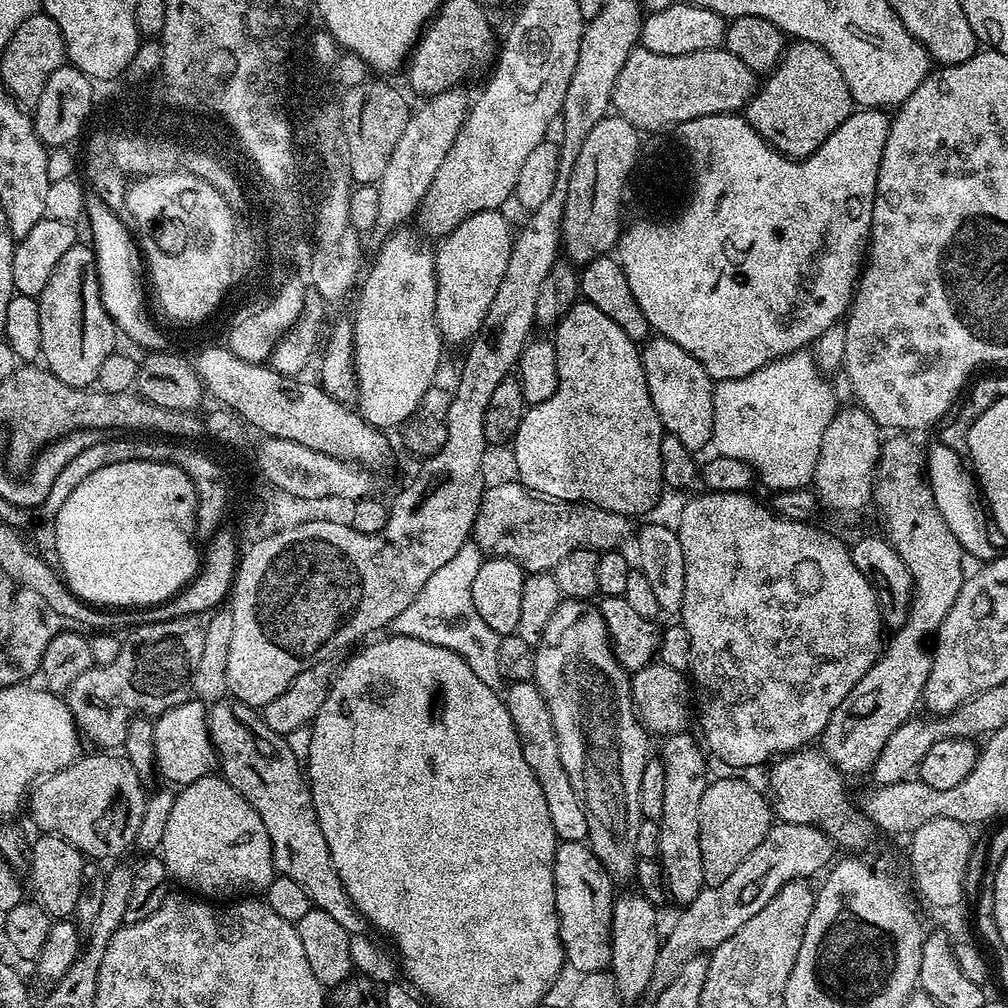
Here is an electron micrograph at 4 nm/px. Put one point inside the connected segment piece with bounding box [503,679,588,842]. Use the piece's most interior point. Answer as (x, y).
(528, 710)

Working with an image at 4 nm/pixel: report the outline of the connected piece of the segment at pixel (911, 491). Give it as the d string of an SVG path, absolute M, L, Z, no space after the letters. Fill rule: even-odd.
M892 434L880 445L880 463L876 465L876 482L874 485L874 508L880 511L884 519L883 535L888 543L898 550L902 562L906 562L906 570L912 575L912 606L908 610L908 617L901 628L891 633L890 639L883 645L880 656L869 668L869 672L861 678L856 686L850 690L847 698L834 709L823 735L818 740L822 754L834 765L839 772L867 773L876 765L876 759L888 745L888 740L905 724L913 719L912 712L922 704L926 678L930 674L932 665L932 648L929 641L935 637L940 623L950 614L950 606L954 606L954 598L958 598L958 590L962 590L966 579L964 561L966 556L960 549L958 539L950 532L949 526L939 513L938 503L934 500L931 486L926 479L925 453L912 441L908 434Z

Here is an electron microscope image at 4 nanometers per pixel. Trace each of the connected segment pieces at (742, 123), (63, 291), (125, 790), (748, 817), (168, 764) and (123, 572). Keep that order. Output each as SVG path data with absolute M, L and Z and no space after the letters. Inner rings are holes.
M879 108L853 111L846 118L846 122L842 122L842 126L838 126L838 130L834 130L834 134L830 134L830 138L826 138L826 142L822 142L818 150L814 150L814 154L804 157L803 160L783 156L777 148L756 133L754 126L750 126L750 122L743 115L731 112L694 118L685 124L677 124L667 134L657 135L653 139L656 141L649 148L647 145L646 151L637 159L635 171L630 177L630 199L626 204L626 216L627 219L629 216L632 220L640 221L623 229L618 245L618 259L626 274L626 282L630 282L630 290L634 293L638 306L642 306L642 314L646 314L649 329L657 336L670 338L670 342L678 342L678 346L689 352L713 381L719 382L746 378L746 374L754 374L754 370L770 362L815 345L816 339L826 334L826 330L837 327L852 306L862 265L866 260L866 249L872 235L878 170L882 162L882 150L886 146L889 123L889 113ZM651 168L660 179L660 188L652 189L644 185L644 176L640 172L648 172ZM648 200L652 200L652 216L657 221L644 220L648 216Z
M78 242L62 254L46 290L38 298L42 318L43 367L66 386L88 388L99 378L102 362L117 347L118 329L100 297L100 276L96 273L96 253L87 243Z
M81 755L70 766L41 779L26 800L26 812L44 834L61 836L85 857L120 856L136 843L146 799L145 781L119 755Z
M739 775L724 776L721 780L713 779L707 790L702 794L702 802L698 805L698 838L701 842L702 870L704 871L704 883L711 886L726 882L742 862L746 862L746 854L754 850L766 838L766 834L772 829L774 823L774 809L769 797L764 796L752 784L739 780Z
M189 698L184 703L155 717L153 736L156 755L154 768L157 773L161 772L169 780L167 781L169 785L193 784L198 782L198 778L213 775L218 757L208 733L208 708L205 701Z
M131 460L130 462L114 462L114 466L102 466L102 470L94 470L94 474L90 474L90 478L84 479L74 489L74 494L70 494L70 498L66 498L66 502L62 502L62 510L58 510L56 519L58 568L68 589L85 604L107 606L113 610L127 610L164 603L165 600L175 596L196 575L198 571L198 548L196 552L196 547L198 547L196 541L196 484L173 464Z

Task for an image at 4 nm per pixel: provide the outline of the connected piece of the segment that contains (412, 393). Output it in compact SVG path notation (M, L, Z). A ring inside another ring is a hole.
M397 230L379 245L380 253L376 256L376 261L372 264L372 269L363 277L359 285L360 301L356 304L356 316L352 320L354 330L354 346L356 347L356 400L358 401L358 411L368 423L381 430L399 429L404 420L410 418L418 402L422 401L422 396L426 394L428 388L433 386L436 380L436 371L440 368L440 344L442 337L440 327L436 325L436 257L433 249L424 248L423 244L408 230Z

